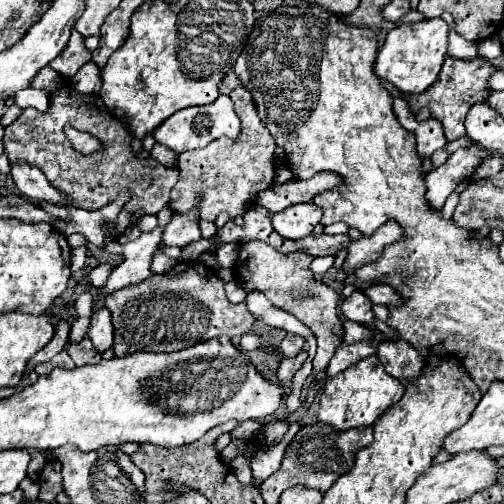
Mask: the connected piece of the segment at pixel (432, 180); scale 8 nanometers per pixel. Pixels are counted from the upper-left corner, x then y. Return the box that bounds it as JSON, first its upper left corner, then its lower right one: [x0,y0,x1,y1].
[426,144,490,212]

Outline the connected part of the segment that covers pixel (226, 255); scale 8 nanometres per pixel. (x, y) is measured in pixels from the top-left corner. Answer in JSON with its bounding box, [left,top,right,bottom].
[218,242,236,268]

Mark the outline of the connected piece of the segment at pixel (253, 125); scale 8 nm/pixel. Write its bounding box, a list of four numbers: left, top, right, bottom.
[170,86,278,222]

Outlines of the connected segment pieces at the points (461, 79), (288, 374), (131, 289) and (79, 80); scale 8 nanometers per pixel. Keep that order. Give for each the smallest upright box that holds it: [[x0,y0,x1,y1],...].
[[404,56,498,142],[276,352,308,384],[104,260,256,356],[70,60,100,94]]

